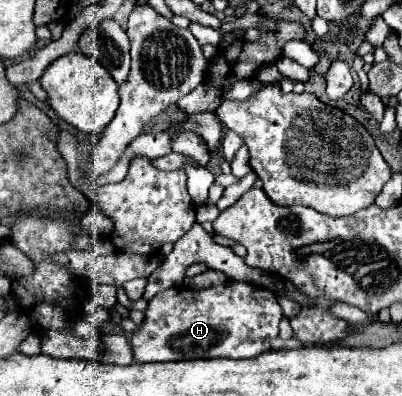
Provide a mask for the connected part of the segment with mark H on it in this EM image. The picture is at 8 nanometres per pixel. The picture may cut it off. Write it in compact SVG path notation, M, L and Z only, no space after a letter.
M227 281L223 285L195 290L194 293L189 289L173 287L169 291L161 291L161 295L155 295L149 301L149 307L145 311L145 321L131 337L133 357L141 363L215 359L215 357L227 357L227 359L257 357L271 349L271 341L279 335L281 317L283 317L283 311L277 299L273 297L273 291L265 287L257 287L253 283Z

